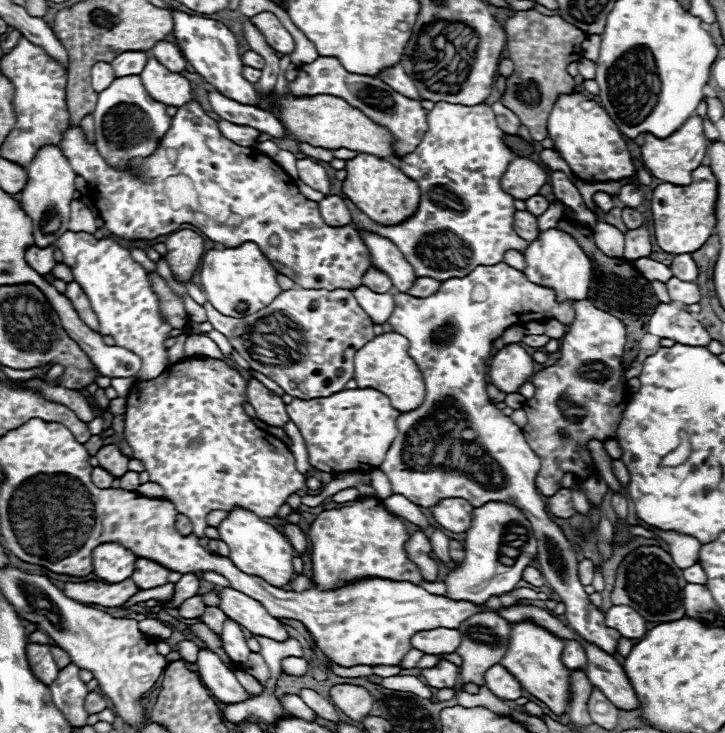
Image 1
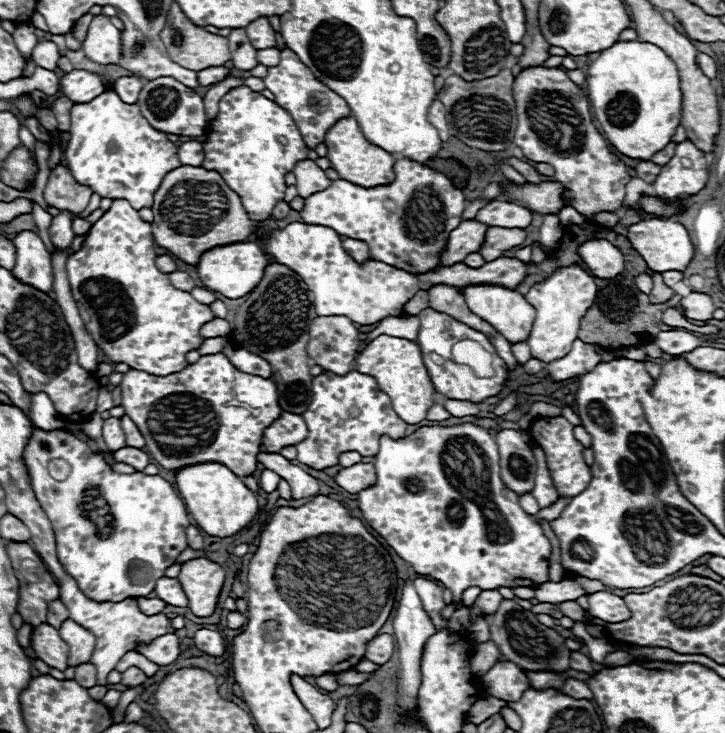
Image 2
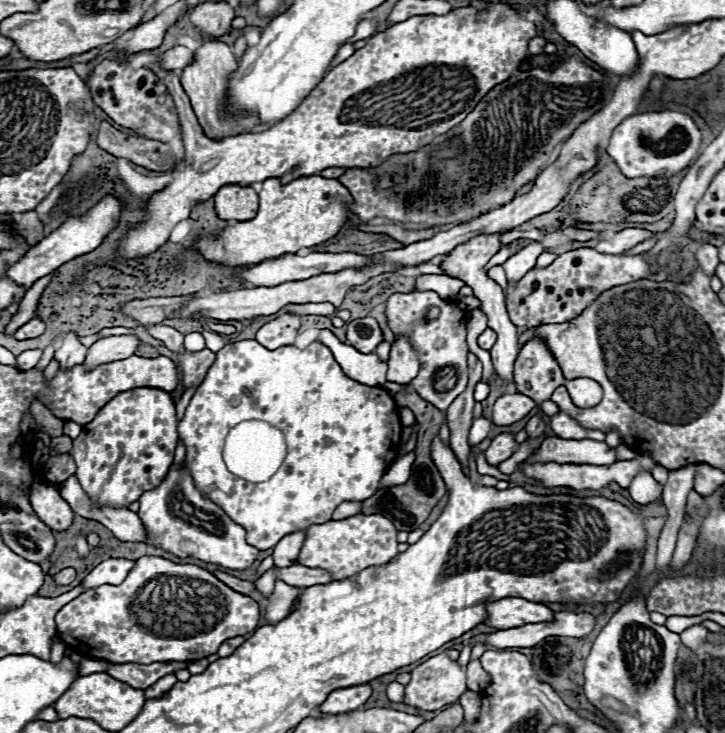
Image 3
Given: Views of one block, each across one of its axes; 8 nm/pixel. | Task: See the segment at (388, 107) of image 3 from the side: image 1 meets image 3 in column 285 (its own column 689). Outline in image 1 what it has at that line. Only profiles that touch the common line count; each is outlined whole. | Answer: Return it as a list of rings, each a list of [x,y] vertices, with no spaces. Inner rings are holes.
[[[690,116],[672,136],[660,140],[652,134],[646,134],[644,146],[642,146],[642,160],[644,166],[648,168],[648,172],[662,180],[662,182],[670,182],[670,184],[678,184],[678,186],[686,186],[690,184],[690,174],[702,166],[704,156],[706,156],[706,136],[704,136],[704,128],[702,128],[702,118],[700,116]]]

